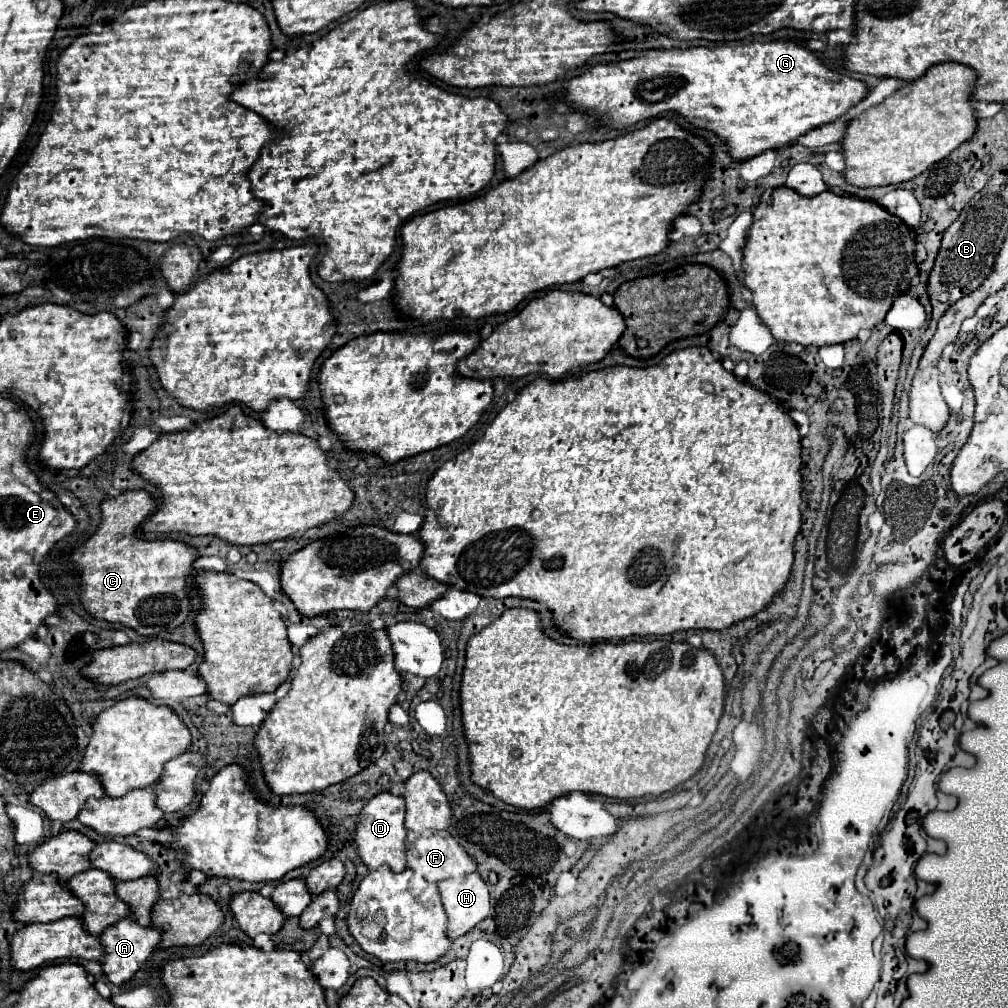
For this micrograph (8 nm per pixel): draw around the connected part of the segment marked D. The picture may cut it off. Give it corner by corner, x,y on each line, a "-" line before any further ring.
382,792
366,802
362,808
358,820
356,820
356,830
354,830
354,844
358,848
358,856
362,864
368,870
376,870
378,866
388,866
392,872
402,872
404,870
404,844
406,828
404,828
404,800
398,796
392,796
390,792

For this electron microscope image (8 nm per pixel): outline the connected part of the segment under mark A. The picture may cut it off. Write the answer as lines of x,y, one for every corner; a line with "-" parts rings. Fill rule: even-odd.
128,916
124,920
118,920
110,928
106,928
100,934
100,942
104,946
104,958
100,960
102,972
106,974
108,982
112,982
112,984
124,984
126,980
130,980
136,974
136,970
140,968
140,964
144,964
148,960
148,956
152,954
152,950
158,946
160,932
154,930
154,928
150,928
150,926
148,928
140,928
132,920
132,916

